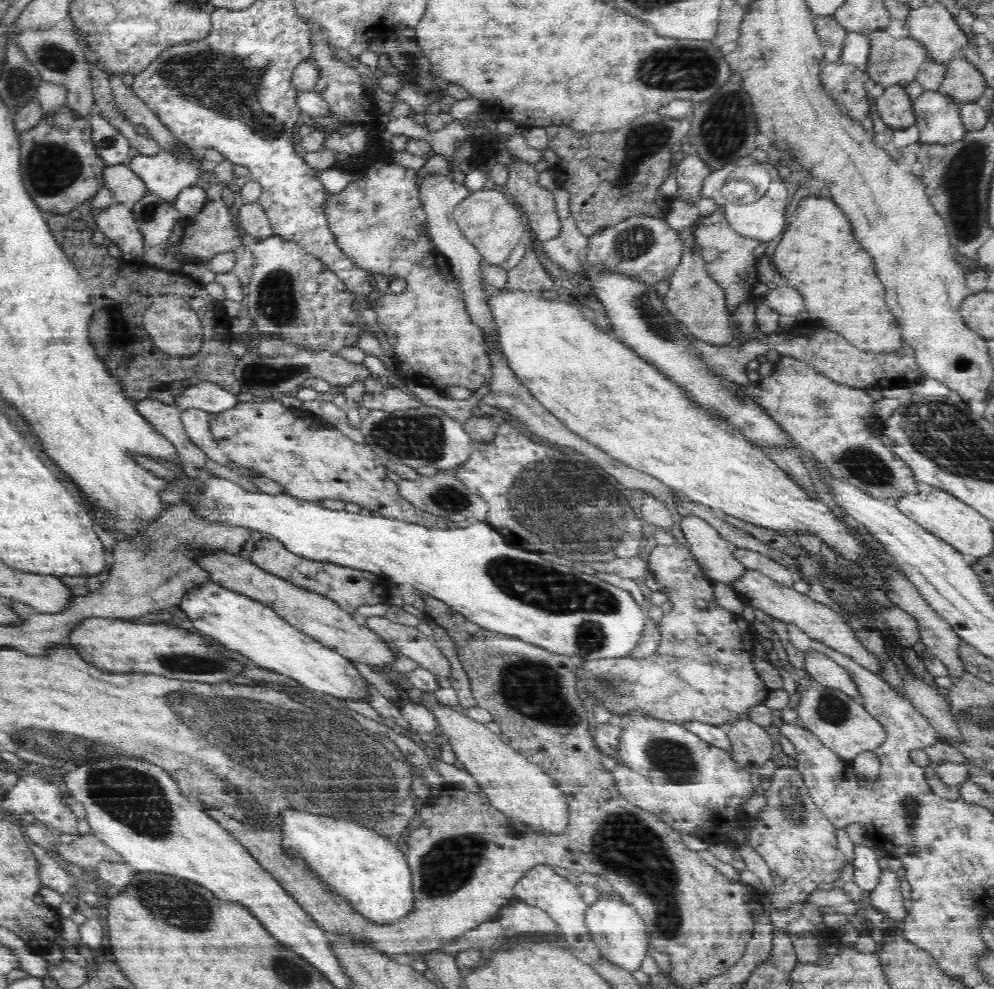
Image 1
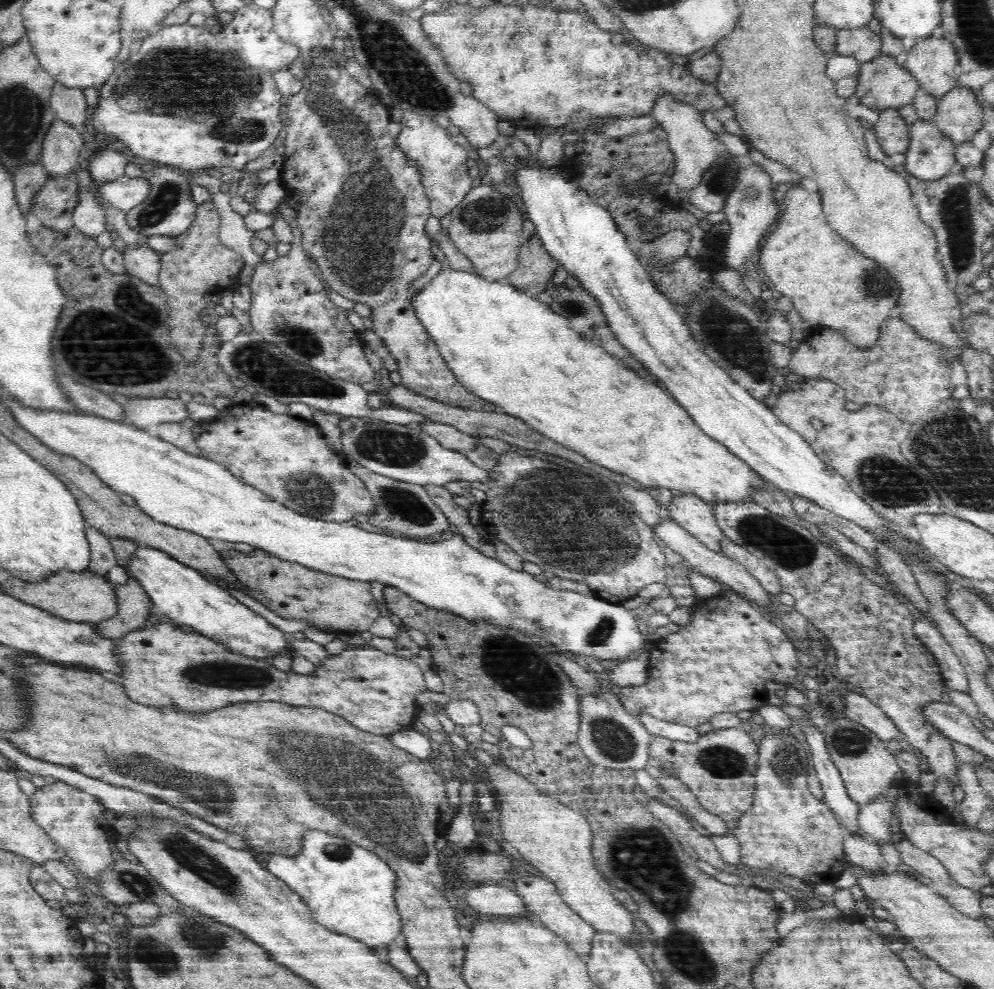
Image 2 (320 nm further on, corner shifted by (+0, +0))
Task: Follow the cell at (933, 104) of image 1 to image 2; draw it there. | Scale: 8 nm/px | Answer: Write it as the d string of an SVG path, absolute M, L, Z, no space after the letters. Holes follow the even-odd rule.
M917 120L909 126L905 171L920 179L940 180L954 165L956 145L931 120Z

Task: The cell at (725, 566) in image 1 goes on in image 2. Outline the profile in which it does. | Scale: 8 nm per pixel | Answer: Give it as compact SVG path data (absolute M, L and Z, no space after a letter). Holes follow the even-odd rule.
M675 493L667 508L672 520L684 531L692 534L710 550L721 552L721 542L726 537L717 526L712 504L701 501L694 494Z

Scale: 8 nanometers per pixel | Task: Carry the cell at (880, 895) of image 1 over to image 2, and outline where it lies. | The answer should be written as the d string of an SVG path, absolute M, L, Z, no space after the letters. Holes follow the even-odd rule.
M850 833L850 836L843 840L843 851L849 863L864 869L869 874L878 876L892 872L893 866L884 861L883 851L872 839Z

